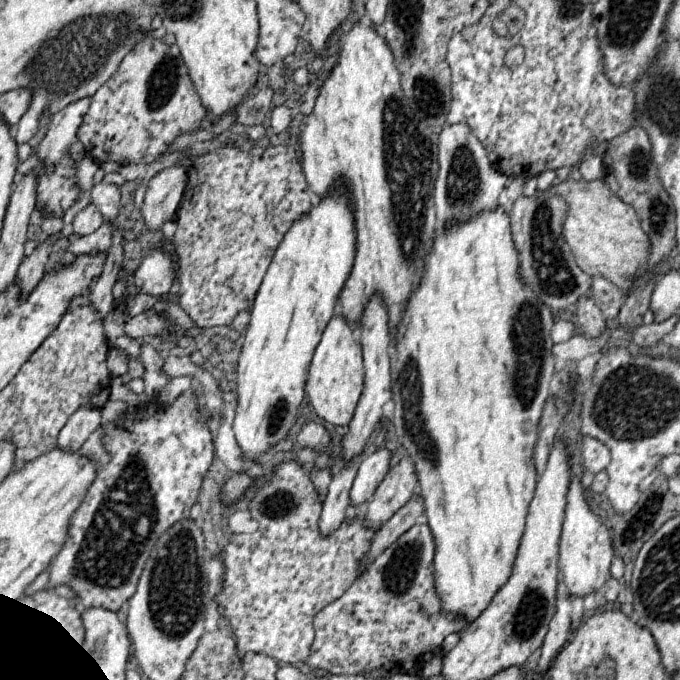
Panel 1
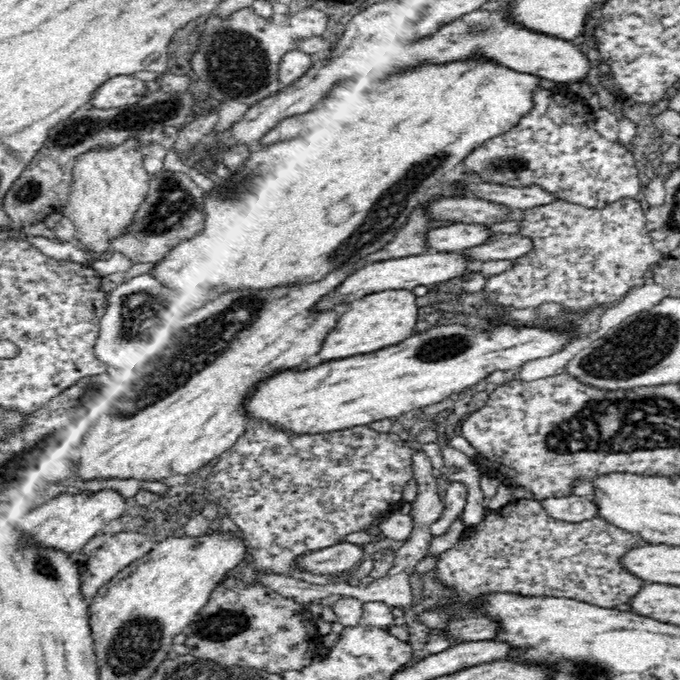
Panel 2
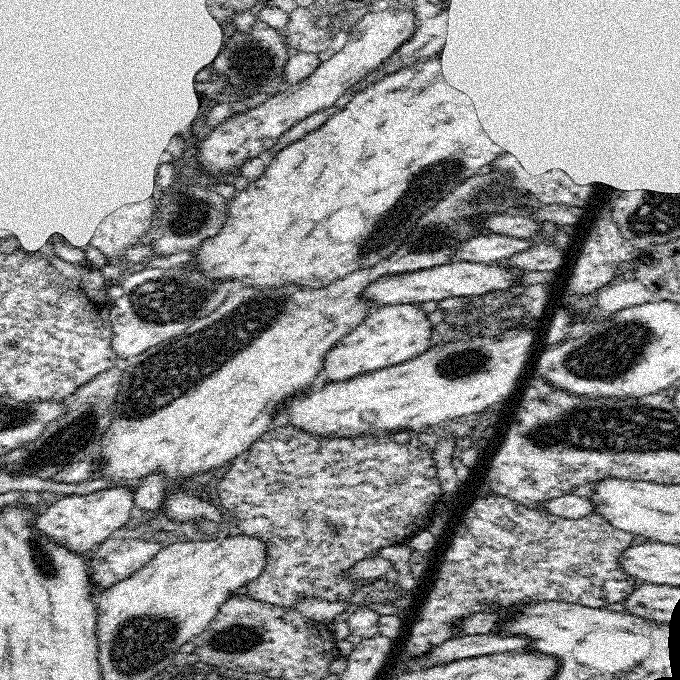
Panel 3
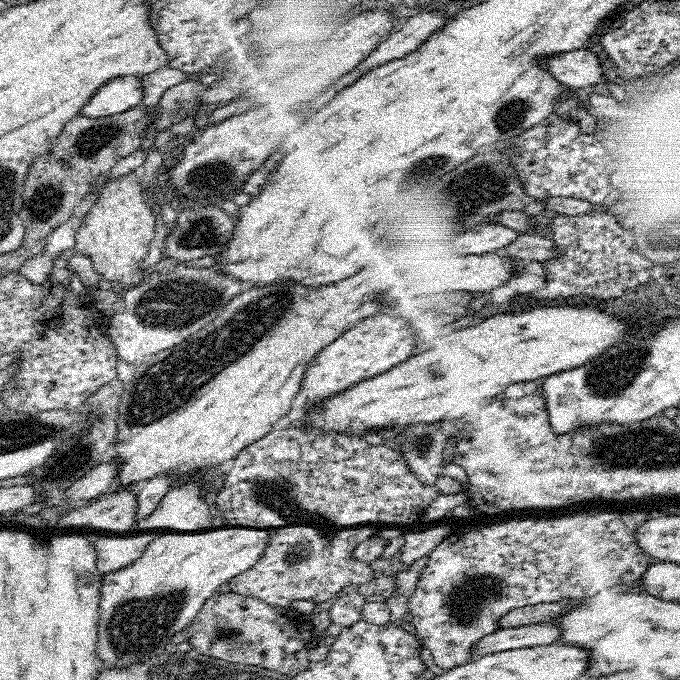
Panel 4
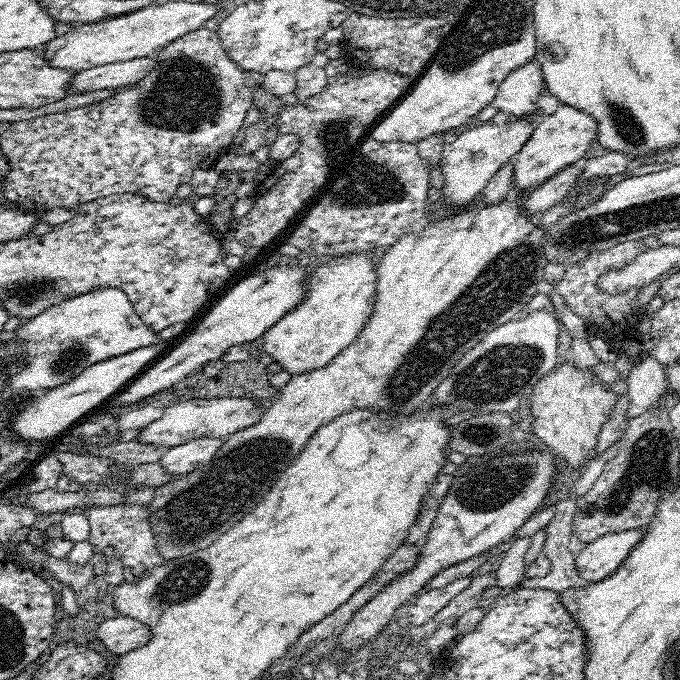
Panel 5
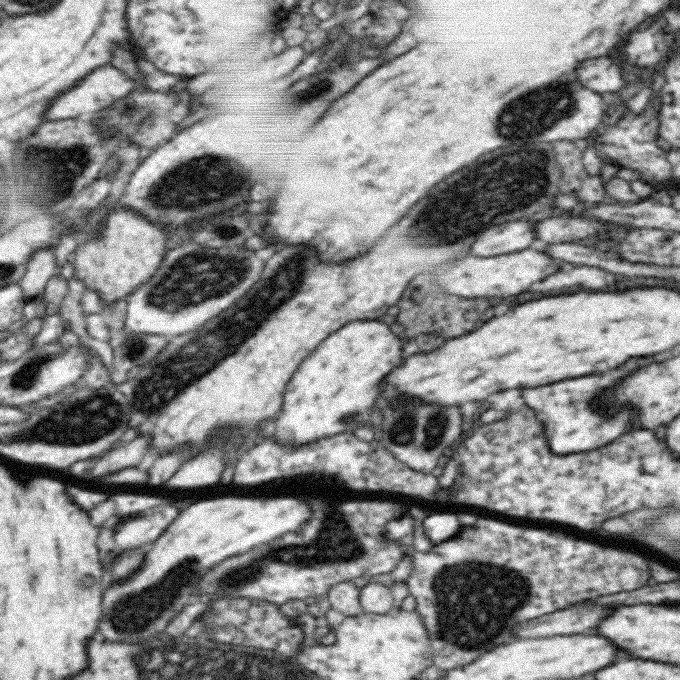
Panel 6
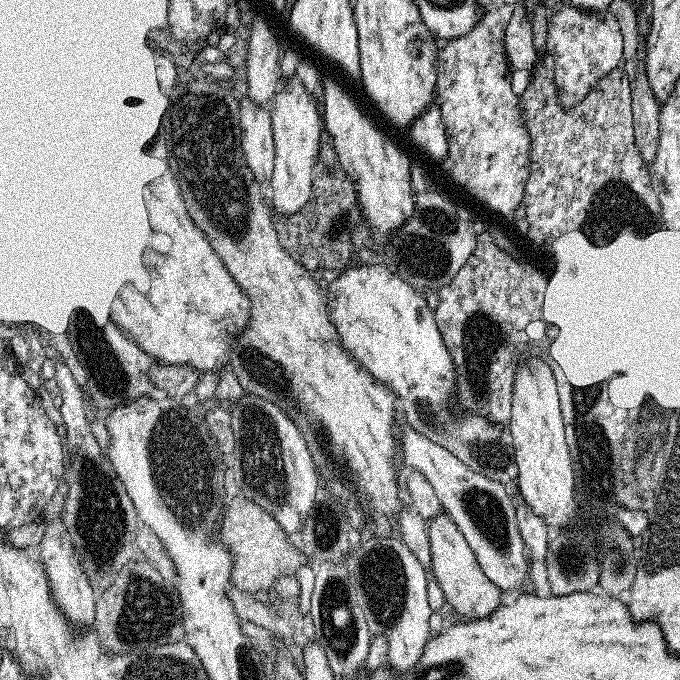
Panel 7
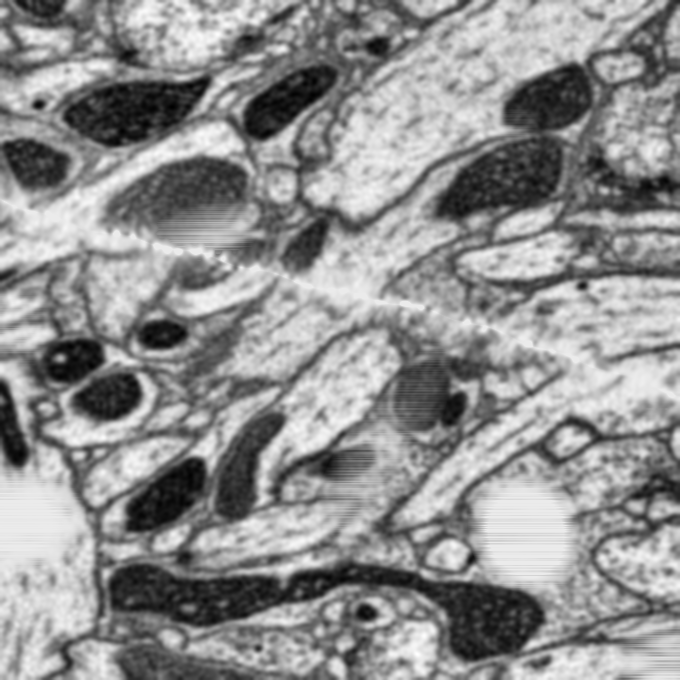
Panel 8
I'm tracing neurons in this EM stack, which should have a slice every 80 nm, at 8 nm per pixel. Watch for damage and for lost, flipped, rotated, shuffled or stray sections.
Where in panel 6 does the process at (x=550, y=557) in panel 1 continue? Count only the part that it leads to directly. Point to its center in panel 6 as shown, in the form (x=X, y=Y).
(x=604, y=74)

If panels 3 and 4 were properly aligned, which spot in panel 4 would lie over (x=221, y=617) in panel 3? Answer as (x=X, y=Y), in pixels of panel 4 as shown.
(x=210, y=609)

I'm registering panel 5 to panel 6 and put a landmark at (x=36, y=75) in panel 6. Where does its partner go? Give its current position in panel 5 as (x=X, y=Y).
(x=674, y=566)

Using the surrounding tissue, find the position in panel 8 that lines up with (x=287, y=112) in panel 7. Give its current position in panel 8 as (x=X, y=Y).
(x=538, y=250)

